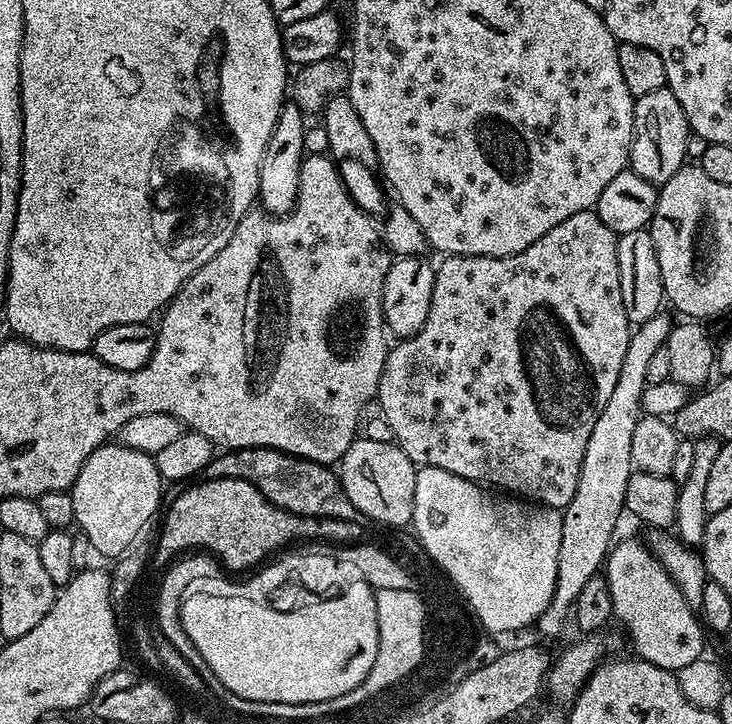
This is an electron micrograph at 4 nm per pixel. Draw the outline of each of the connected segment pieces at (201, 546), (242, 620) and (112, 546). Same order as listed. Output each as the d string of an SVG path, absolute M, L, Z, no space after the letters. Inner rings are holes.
M218 478L217 480L206 480L201 479L199 482L193 483L191 486L193 488L188 488L185 490L181 496L176 496L172 500L172 505L168 508L168 513L164 516L164 525L161 526L160 530L158 529L158 539L155 541L155 549L154 549L154 560L162 565L160 566L168 566L173 563L174 558L179 557L181 554L187 553L189 550L203 550L205 553L211 554L223 567L226 569L233 568L234 571L240 572L243 568L252 568L255 569L257 565L256 563L259 560L267 561L269 557L268 555L271 552L279 553L281 550L287 549L289 547L288 544L291 540L296 540L301 536L302 539L308 540L307 542L323 542L328 546L351 546L353 544L361 543L365 539L364 536L364 527L365 525L361 522L346 522L345 520L339 520L338 518L310 518L309 516L299 516L298 514L290 514L286 510L282 510L278 506L274 506L274 502L270 502L265 496L263 496L260 491L255 488L253 484L250 482L246 482L242 478Z
M353 582L340 593L339 596L331 596L328 600L316 600L305 603L299 608L294 608L290 612L279 612L273 608L267 608L265 604L260 604L256 600L247 600L237 596L216 596L213 592L207 596L200 596L193 600L192 607L185 615L190 634L190 642L197 647L199 654L206 660L206 665L212 673L237 696L247 700L257 700L259 703L290 703L309 704L310 702L326 702L339 696L345 696L350 690L354 690L370 674L370 666L378 658L378 606L376 605L375 591L369 589L363 582Z
M109 442L102 445L82 466L78 478L71 486L72 501L74 502L75 523L79 531L84 532L89 538L91 551L101 552L109 558L117 558L127 550L127 546L137 535L137 531L153 523L152 515L160 504L160 487L162 481L160 471L156 469L156 461L145 452L139 452L133 448L127 448L119 442Z

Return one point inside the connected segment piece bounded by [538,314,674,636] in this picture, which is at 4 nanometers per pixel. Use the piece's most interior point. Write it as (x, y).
(590, 518)

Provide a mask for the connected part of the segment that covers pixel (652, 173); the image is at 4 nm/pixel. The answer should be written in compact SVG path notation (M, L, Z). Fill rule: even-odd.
M668 87L654 90L654 94L635 97L632 149L628 155L631 171L637 172L651 184L667 182L686 163L686 142L690 133L688 119L674 94Z

